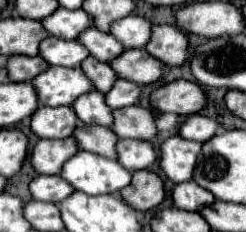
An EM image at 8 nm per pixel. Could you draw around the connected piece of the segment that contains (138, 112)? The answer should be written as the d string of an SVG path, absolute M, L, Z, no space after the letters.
M128 106L120 110L112 110L114 124L110 126L118 138L138 138L152 140L156 136L154 112L142 106Z

